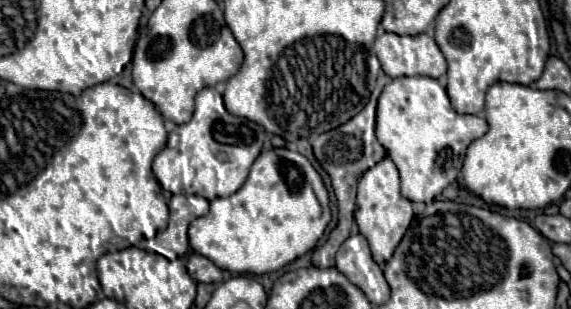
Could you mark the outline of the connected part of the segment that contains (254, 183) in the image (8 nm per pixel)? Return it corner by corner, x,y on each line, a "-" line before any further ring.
289,148
263,150
253,162
245,184
227,198
211,200
209,214
189,224
191,250
235,274
267,274
281,270
315,248
331,222
329,202
321,206
311,178
319,176
311,162

